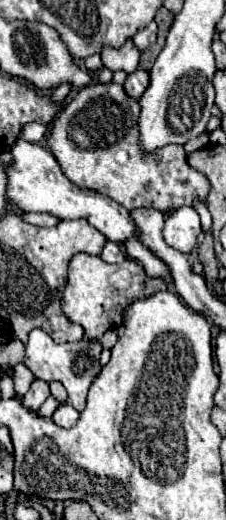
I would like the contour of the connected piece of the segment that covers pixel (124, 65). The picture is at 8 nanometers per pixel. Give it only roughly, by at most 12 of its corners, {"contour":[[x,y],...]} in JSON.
{"contour":[[128,38],[118,50],[104,46],[102,62],[110,70],[134,72],[140,50]]}

